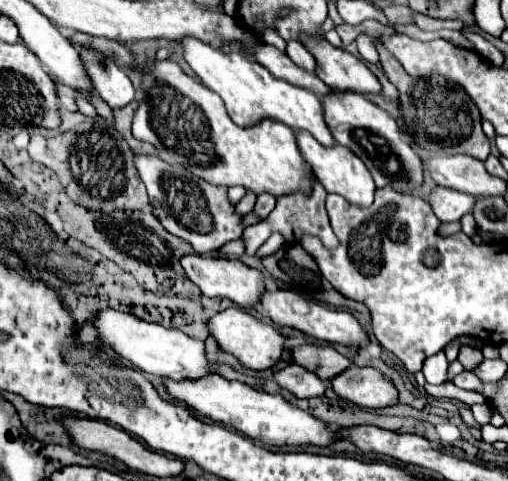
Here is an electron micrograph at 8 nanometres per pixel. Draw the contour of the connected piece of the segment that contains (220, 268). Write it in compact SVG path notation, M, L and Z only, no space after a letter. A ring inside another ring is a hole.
M185 255L181 259L181 265L187 273L187 277L207 295L207 297L227 297L239 307L249 309L251 305L259 303L259 297L267 291L263 273L257 269L247 267L239 259L223 259L223 257L205 257L205 255Z

